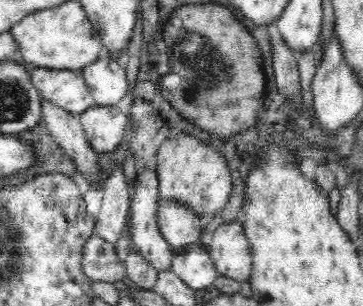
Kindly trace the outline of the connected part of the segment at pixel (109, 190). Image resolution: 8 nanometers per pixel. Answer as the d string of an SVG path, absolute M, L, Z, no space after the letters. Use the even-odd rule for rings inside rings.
M113 165L113 172L103 184L104 196L96 218L95 233L107 243L117 245L130 213L131 192L121 165Z

